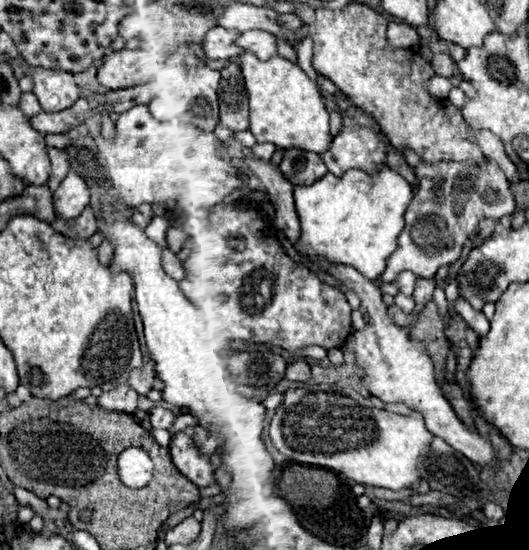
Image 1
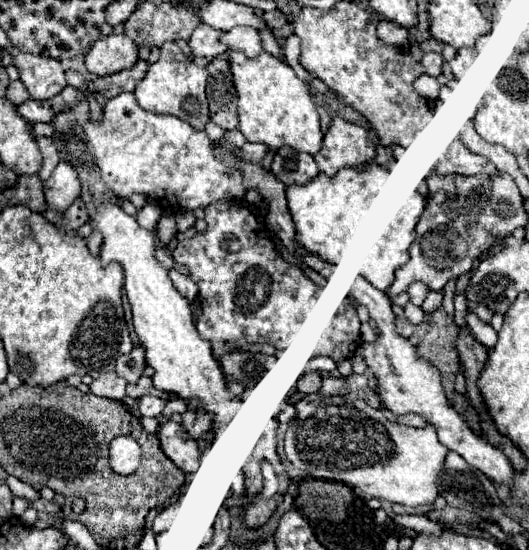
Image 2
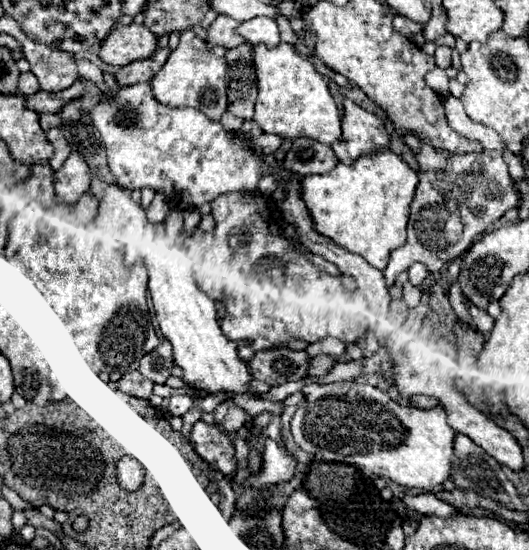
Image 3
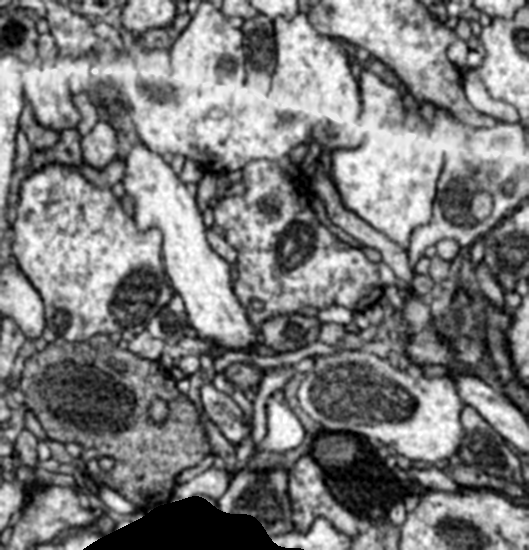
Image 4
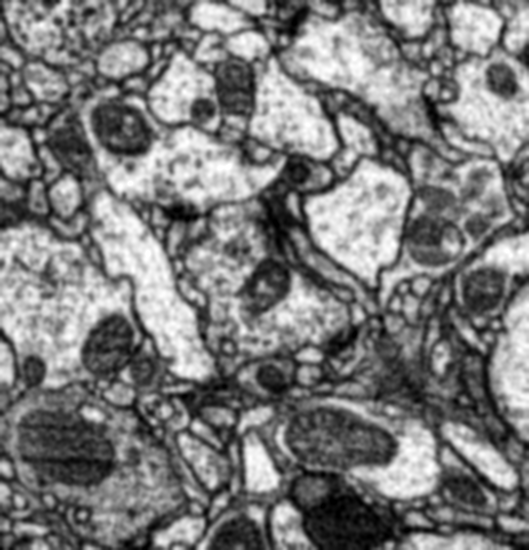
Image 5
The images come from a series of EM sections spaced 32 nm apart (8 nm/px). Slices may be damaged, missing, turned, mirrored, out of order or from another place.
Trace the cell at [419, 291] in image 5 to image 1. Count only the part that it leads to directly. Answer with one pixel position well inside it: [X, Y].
[405, 282]

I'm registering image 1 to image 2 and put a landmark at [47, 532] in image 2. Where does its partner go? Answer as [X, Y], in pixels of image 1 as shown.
[53, 540]

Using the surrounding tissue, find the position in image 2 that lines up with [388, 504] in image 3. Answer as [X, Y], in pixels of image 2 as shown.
[382, 523]

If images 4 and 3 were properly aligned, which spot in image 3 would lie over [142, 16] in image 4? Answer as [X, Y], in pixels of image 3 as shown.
[122, 49]

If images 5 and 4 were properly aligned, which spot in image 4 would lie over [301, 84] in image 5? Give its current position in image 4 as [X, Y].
[326, 41]

